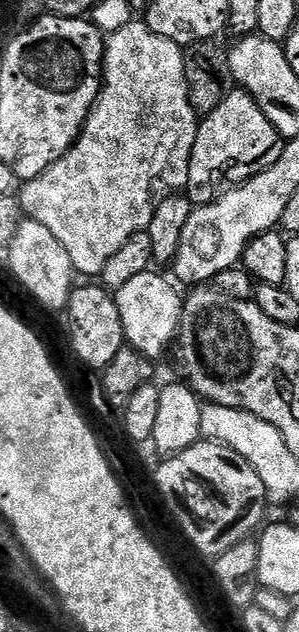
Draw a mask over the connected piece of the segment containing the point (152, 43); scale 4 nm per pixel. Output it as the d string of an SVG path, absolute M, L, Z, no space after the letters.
M135 18L128 26L109 33L105 37L104 43L106 52L102 55L102 91L98 94L98 101L94 103L94 108L90 112L90 117L86 119L86 125L82 127L82 133L78 135L77 142L71 146L68 154L64 154L64 158L60 158L51 168L44 170L44 174L25 181L21 185L22 192L20 188L20 203L23 213L29 219L40 222L40 226L45 226L60 242L60 246L64 246L64 250L68 250L68 258L72 258L75 273L79 277L86 276L82 278L101 277L108 258L112 258L112 254L116 254L116 250L120 250L120 246L124 246L124 242L128 242L128 238L132 238L132 234L149 229L156 203L154 191L157 188L162 188L167 184L170 187L167 189L170 190L185 189L188 182L188 166L192 158L192 146L196 142L200 123L200 117L194 111L192 102L188 98L188 86L184 78L183 49L176 42L172 42L168 38L160 38L160 34L152 31L141 19Z

